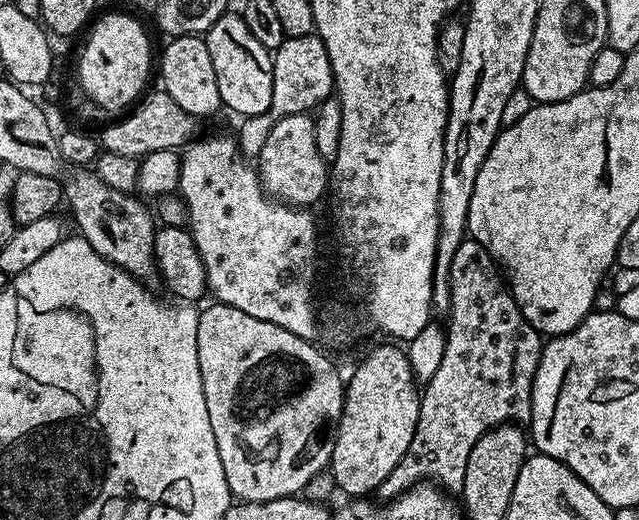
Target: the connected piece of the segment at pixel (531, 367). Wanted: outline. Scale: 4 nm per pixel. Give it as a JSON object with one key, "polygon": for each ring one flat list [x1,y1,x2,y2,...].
{"polygon":[[466,239,457,248,451,267,449,317,451,326,448,324,445,329,445,359,441,359,437,375,433,375,433,379,429,379,422,390,413,443,409,443,409,451,405,451,401,463,389,471,385,483,379,485,378,496,383,496,380,498,394,499,405,490,430,481,447,491,462,490,469,453,487,430,504,423,527,423,531,420,533,379,537,375,545,341,527,322,525,315,521,315,508,282,486,245]]}

